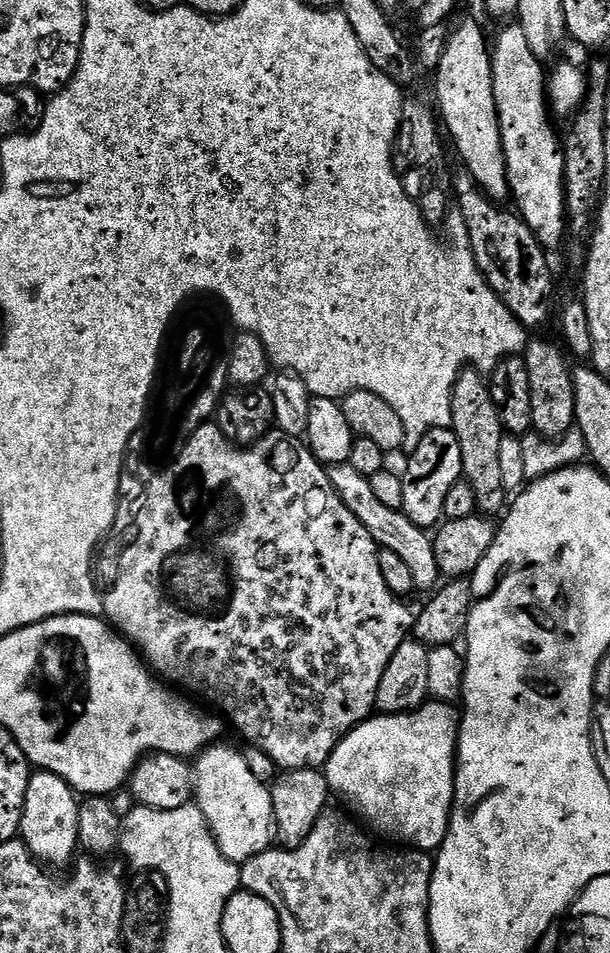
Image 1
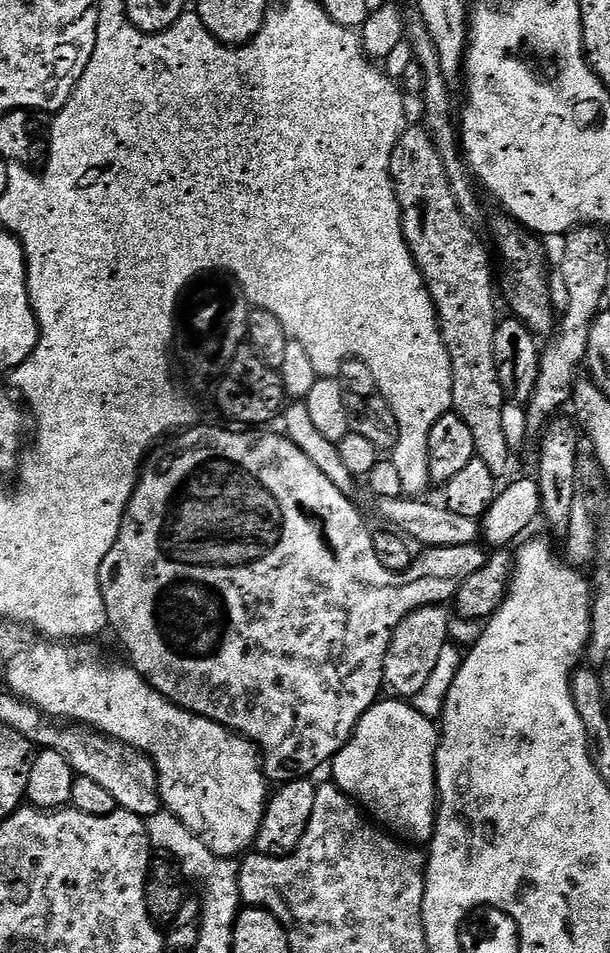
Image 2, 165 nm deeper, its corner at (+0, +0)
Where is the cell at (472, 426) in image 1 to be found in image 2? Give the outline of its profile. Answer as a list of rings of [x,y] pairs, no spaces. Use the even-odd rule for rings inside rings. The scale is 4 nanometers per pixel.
[[[409,126],[404,129],[403,134],[398,138],[398,142],[392,151],[390,174],[392,175],[392,188],[396,192],[396,201],[400,204],[400,221],[402,222],[404,237],[410,246],[410,254],[422,274],[424,284],[428,287],[428,293],[436,307],[436,317],[440,319],[442,342],[450,354],[450,366],[452,367],[452,411],[458,413],[462,418],[462,422],[466,422],[466,427],[470,429],[470,435],[474,438],[476,459],[486,462],[486,466],[490,466],[490,470],[497,478],[504,478],[504,475],[508,472],[508,463],[511,462],[512,456],[514,456],[514,449],[506,442],[506,433],[502,430],[502,410],[506,403],[506,397],[503,392],[502,383],[499,382],[498,370],[494,362],[494,330],[498,323],[498,315],[496,316],[496,296],[498,300],[498,292],[497,289],[496,292],[492,289],[492,264],[488,261],[488,252],[484,249],[483,242],[476,237],[476,232],[472,229],[475,227],[465,218],[458,206],[458,202],[454,200],[454,190],[450,190],[450,178],[446,178],[446,166],[442,166],[442,158],[438,154],[438,150],[434,146],[427,128],[423,126],[417,126],[417,128]]]

